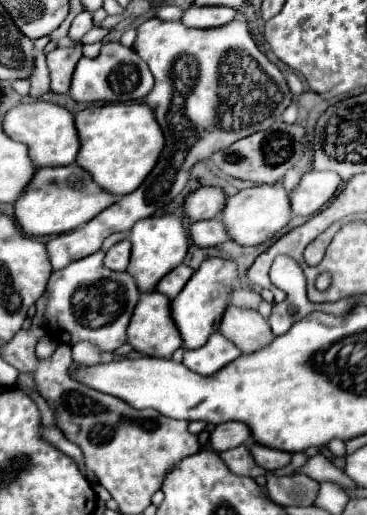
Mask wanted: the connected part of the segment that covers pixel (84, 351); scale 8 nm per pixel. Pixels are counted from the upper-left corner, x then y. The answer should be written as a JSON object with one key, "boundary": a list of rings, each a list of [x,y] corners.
{"boundary":[[[77,342],[73,346],[73,360],[81,364],[99,364],[99,362],[111,362],[115,358],[113,352],[99,350],[91,342]]]}

